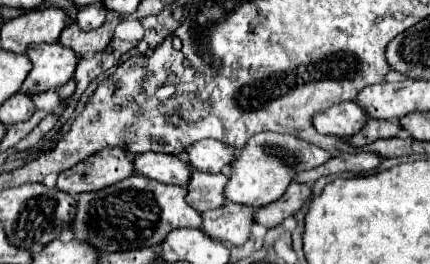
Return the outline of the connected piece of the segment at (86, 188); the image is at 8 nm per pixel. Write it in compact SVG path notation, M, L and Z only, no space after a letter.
M105 148L57 178L57 188L67 194L95 192L135 174L131 156L121 148Z

